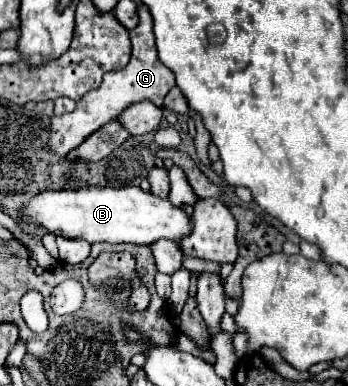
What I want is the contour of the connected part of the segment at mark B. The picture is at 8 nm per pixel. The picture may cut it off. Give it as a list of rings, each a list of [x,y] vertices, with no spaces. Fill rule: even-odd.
[[[138,186],[82,190],[46,190],[34,196],[22,210],[20,220],[32,226],[42,226],[48,232],[64,238],[82,238],[90,244],[152,244],[160,238],[180,242],[192,232],[192,218],[182,206],[172,206],[170,200],[144,192]]]

